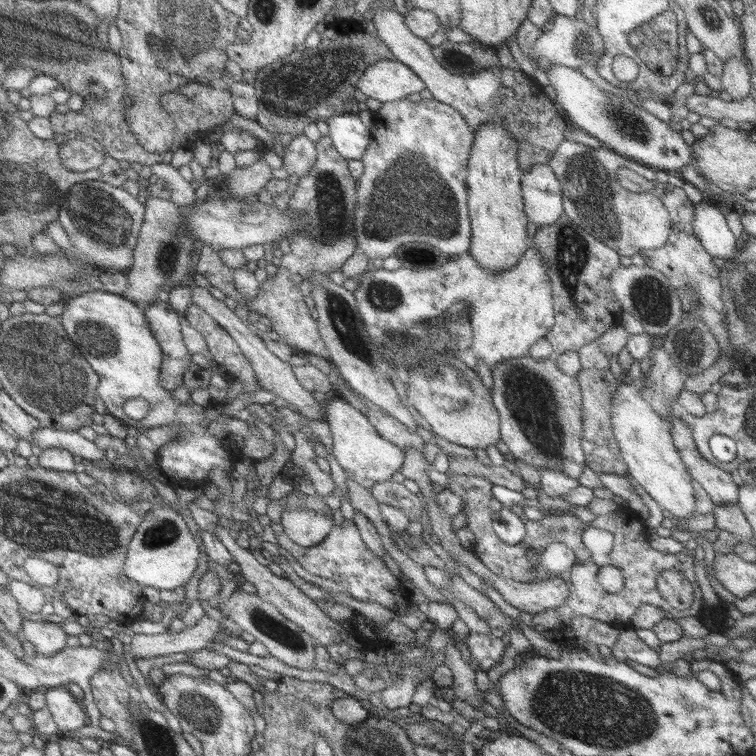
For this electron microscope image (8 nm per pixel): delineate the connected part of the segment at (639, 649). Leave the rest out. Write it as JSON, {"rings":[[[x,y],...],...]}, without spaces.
{"rings":[[[633,628],[620,631],[611,650],[611,656],[623,663],[632,660],[632,662],[638,662],[642,666],[650,666],[654,669],[661,665],[658,651],[644,644]]]}

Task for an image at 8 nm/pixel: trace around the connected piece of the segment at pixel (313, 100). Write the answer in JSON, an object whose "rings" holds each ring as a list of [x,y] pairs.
{"rings":[[[357,17],[352,20],[340,20],[338,26],[326,29],[321,45],[296,52],[273,66],[264,68],[257,74],[255,87],[260,100],[260,115],[257,121],[274,135],[289,133],[294,137],[304,136],[307,126],[318,120],[327,121],[343,113],[359,114],[358,100],[354,86],[360,84],[362,76],[372,64],[380,60],[396,60],[392,50],[380,39],[377,25],[371,21],[362,21]]]}

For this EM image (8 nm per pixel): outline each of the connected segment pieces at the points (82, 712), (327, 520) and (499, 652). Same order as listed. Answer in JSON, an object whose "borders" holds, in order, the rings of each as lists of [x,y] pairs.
{"borders":[[[[63,687],[45,691],[47,707],[52,710],[62,734],[73,733],[90,724],[90,717],[82,700]]],[[[309,508],[288,510],[283,514],[282,526],[298,545],[316,547],[328,538],[336,527],[333,516],[319,514]]],[[[471,632],[465,643],[480,670],[488,671],[504,654],[504,642],[494,635]]]]}

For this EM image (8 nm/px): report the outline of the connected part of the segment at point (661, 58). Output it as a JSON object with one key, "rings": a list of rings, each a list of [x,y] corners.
{"rings":[[[660,13],[632,30],[629,44],[644,60],[643,65],[658,76],[675,73],[678,59],[678,28],[675,16]]]}

